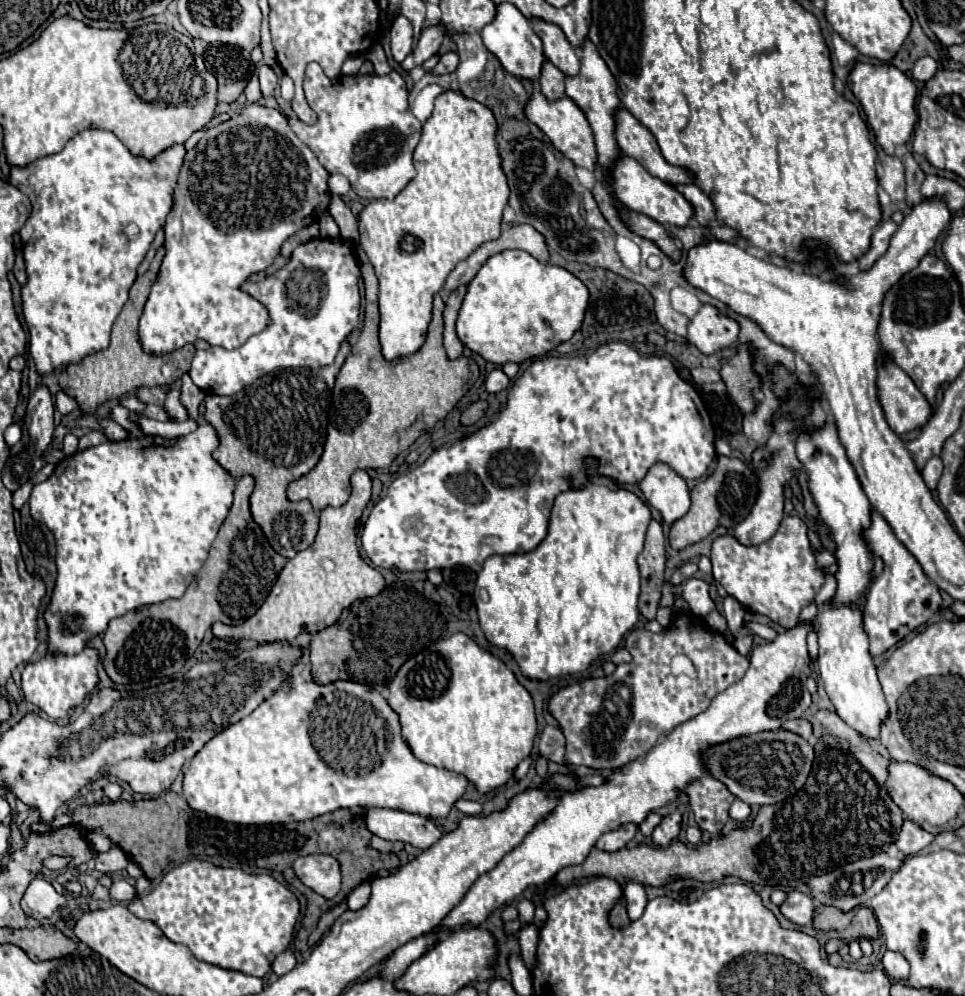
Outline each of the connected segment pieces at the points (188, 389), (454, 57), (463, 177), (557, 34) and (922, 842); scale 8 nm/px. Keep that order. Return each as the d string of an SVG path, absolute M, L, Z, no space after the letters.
M182 376L182 404L188 408L190 418L198 418L198 408L204 402L206 394L190 380L190 376Z
M446 52L446 54L438 60L438 64L436 64L436 68L432 70L432 74L434 74L434 76L452 74L452 72L456 70L456 66L458 66L458 54L456 54L456 52Z
M456 90L440 94L414 150L418 176L408 182L394 200L374 200L360 212L360 246L380 280L380 344L386 360L396 360L420 350L432 320L434 294L444 286L446 276L480 244L500 236L502 210L508 204L510 188L502 170L496 130L498 124L488 106Z
M530 18L530 22L532 22L534 32L540 36L542 44L544 44L546 58L556 68L560 68L566 76L576 76L578 68L580 68L580 58L578 58L576 50L570 46L562 28L552 22L544 22L540 18Z
M904 820L902 822L902 830L898 834L898 840L896 840L896 846L906 854L906 856L912 856L912 854L918 854L922 848L926 848L930 842L934 840L934 836L930 832L926 832L922 826L918 826L916 822L912 820Z

